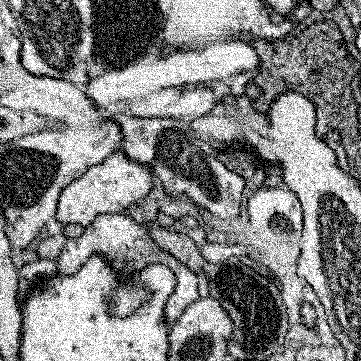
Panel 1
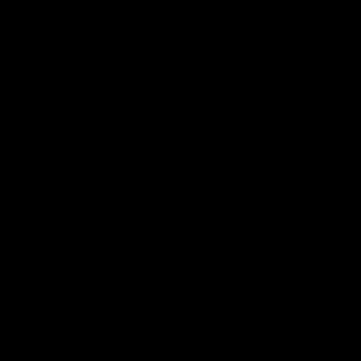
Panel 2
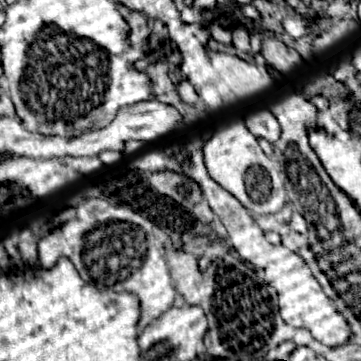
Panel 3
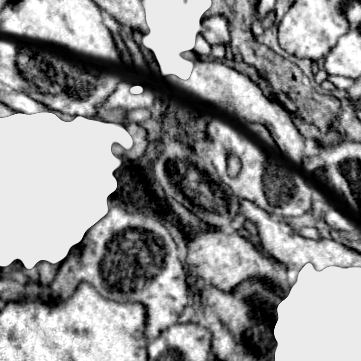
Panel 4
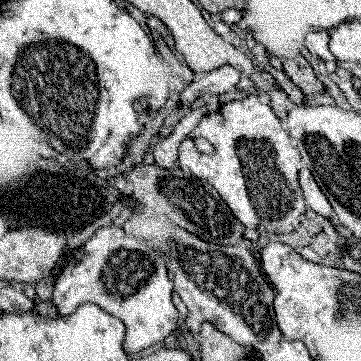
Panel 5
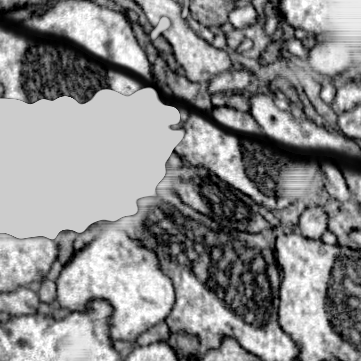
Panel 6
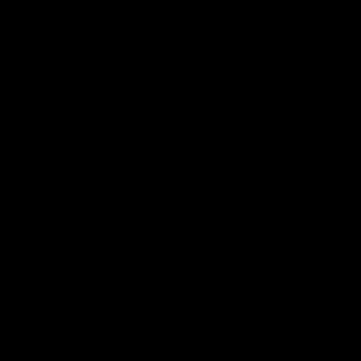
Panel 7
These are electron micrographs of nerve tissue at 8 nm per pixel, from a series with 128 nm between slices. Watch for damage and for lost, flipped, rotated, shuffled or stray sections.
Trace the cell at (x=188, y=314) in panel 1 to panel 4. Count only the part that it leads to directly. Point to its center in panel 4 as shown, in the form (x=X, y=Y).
(x=182, y=352)

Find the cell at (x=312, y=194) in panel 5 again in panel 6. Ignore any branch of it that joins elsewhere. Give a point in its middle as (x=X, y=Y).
(x=335, y=184)

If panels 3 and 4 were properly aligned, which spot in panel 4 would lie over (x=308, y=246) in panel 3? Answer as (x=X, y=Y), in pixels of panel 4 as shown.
(x=330, y=237)

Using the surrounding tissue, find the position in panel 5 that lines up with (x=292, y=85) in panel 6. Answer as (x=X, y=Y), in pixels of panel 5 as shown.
(x=297, y=69)

